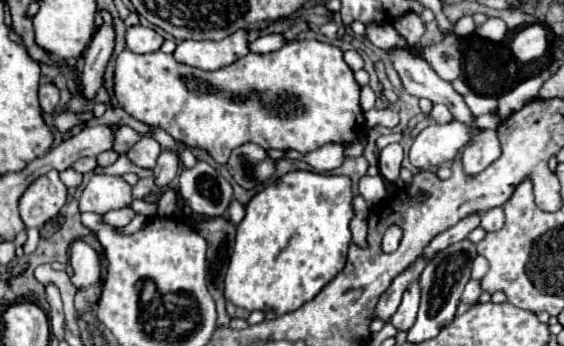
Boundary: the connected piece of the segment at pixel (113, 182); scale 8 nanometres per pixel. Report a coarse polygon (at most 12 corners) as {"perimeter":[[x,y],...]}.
{"perimeter":[[93,175],[81,211],[127,207],[131,185],[119,175]]}

